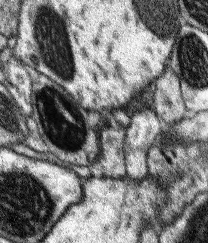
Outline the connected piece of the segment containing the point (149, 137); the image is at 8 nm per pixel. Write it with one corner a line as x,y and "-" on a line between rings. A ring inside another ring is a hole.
148,107
133,113
124,140
126,178
141,180
148,177
148,150
165,128
157,113

